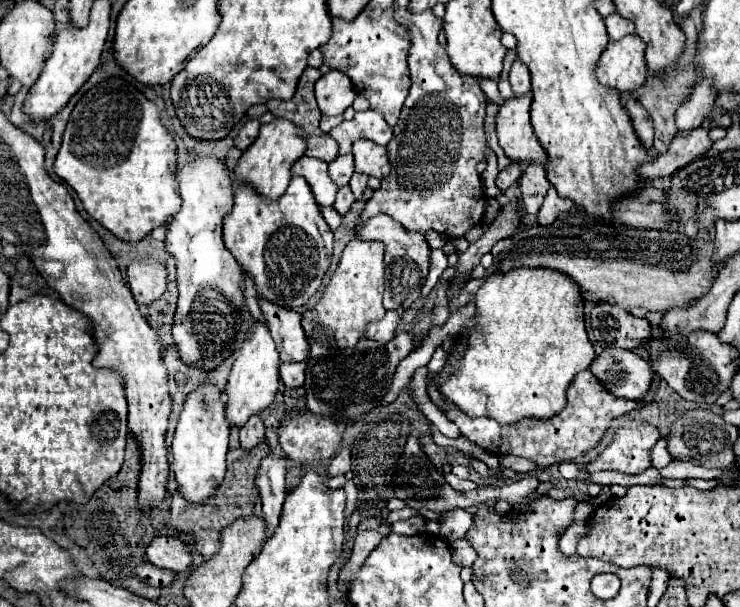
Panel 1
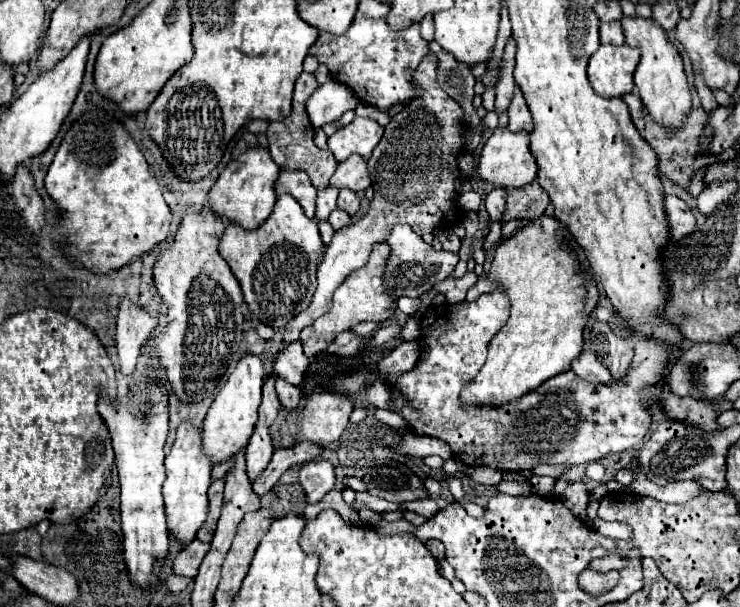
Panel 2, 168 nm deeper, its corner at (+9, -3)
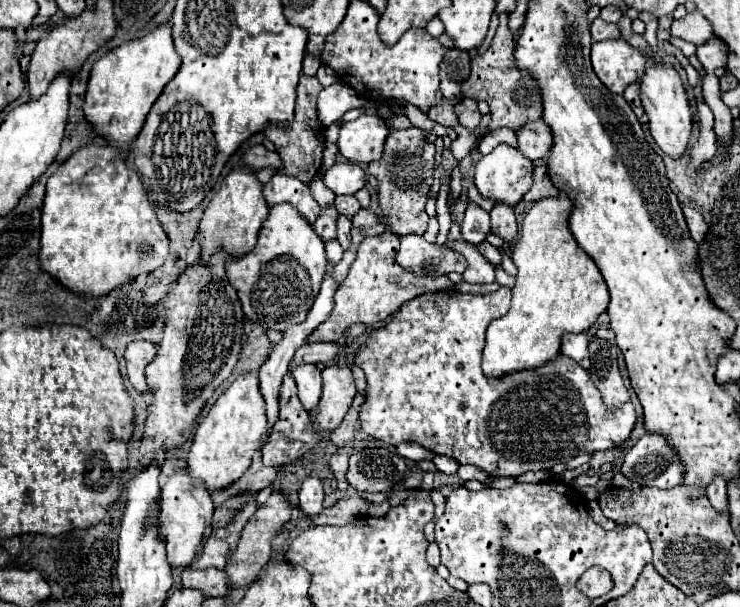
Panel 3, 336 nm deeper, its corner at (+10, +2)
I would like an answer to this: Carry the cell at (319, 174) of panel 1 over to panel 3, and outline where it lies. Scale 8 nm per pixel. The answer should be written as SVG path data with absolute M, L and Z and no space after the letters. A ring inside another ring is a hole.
M276 172L272 180L264 186L264 200L270 208L282 202L292 204L298 210L298 214L302 214L302 218L310 224L314 224L320 216L320 206L312 198L308 184L298 182L296 178L290 178L284 172Z

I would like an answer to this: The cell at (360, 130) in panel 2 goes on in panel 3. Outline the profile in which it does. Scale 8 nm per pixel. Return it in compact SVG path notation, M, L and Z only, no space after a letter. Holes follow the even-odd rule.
M360 114L354 122L340 126L338 150L350 162L370 164L382 156L388 132L390 130L380 116Z

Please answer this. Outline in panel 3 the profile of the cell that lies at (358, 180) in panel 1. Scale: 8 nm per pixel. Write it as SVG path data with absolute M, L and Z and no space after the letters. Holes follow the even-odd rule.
M336 196L336 202L334 202L338 214L346 216L352 220L352 216L360 210L360 202L356 200L356 196Z

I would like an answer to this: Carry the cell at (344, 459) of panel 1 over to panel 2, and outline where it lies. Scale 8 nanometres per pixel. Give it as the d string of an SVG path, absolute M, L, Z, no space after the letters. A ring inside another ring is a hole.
M315 459L315 461L305 463L299 469L299 483L305 489L309 503L319 501L327 491L331 491L335 487L333 463L325 461L325 459Z

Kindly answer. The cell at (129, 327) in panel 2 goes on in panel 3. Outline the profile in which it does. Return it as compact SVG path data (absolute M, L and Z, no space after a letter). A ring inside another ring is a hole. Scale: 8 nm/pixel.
M132 342L126 348L126 366L128 366L128 378L132 386L142 392L150 394L150 386L146 382L144 370L146 366L156 358L156 346L150 342Z

